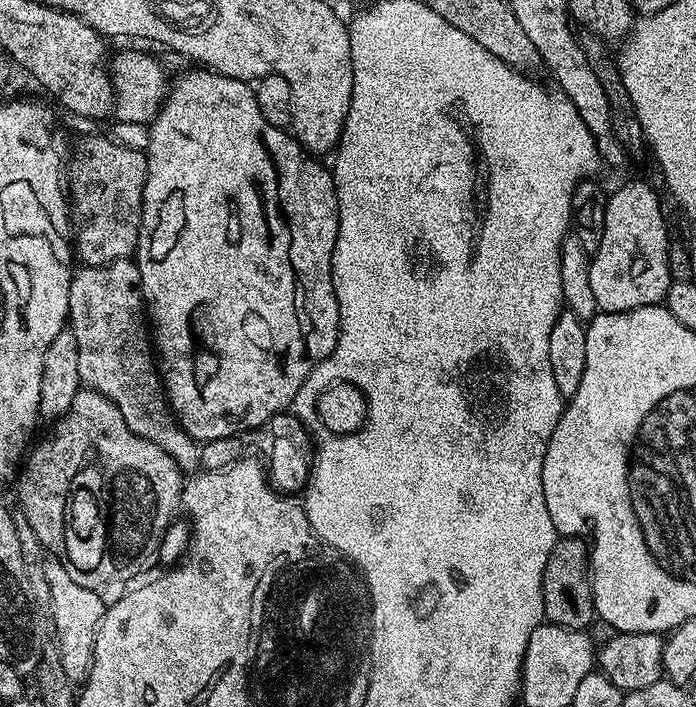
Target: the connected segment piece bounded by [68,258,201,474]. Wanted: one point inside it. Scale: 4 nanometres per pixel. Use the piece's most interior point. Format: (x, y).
(106, 313)

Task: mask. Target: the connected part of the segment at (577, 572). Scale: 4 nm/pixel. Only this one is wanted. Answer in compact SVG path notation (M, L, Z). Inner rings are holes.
M560 536L554 550L550 550L550 558L546 558L546 566L543 569L544 620L563 628L587 629L589 627L587 624L596 616L592 597L589 545L578 536Z

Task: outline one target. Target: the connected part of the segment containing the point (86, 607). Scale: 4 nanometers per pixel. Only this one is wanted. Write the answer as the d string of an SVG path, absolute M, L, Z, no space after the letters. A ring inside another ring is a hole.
M55 558L45 559L46 582L50 586L50 606L52 617L50 624L56 627L54 641L57 644L58 654L61 655L62 669L72 682L87 681L92 669L94 658L94 642L96 631L100 625L100 619L104 616L105 604L94 590L86 590L86 586L78 586L70 574L66 574L66 568L62 562Z

